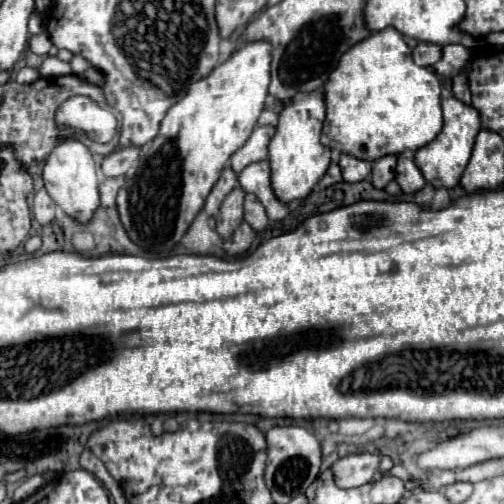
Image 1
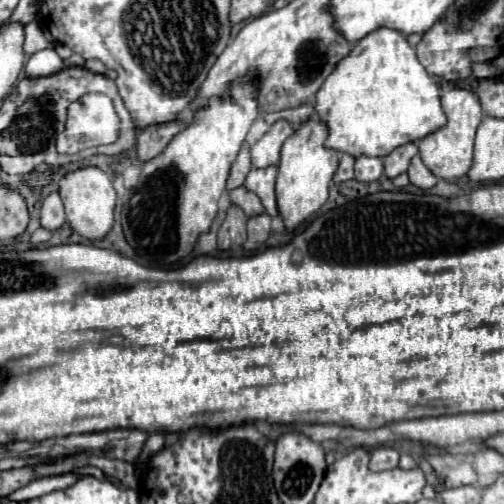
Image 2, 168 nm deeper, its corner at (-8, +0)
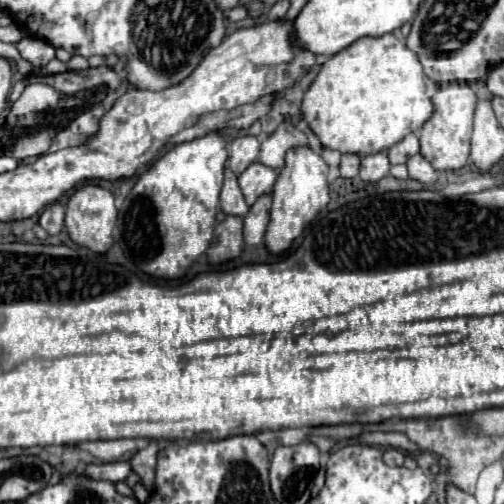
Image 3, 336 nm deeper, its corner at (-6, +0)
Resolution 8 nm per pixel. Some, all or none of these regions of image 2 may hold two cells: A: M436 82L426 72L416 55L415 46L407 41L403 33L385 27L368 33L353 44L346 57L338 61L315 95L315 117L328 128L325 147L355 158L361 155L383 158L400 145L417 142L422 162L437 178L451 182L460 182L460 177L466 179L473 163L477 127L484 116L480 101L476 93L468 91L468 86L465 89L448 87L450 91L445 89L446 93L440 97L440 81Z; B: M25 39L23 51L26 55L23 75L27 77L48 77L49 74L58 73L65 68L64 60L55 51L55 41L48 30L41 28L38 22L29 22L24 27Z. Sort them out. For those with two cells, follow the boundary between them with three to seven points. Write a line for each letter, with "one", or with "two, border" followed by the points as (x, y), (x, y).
A: two, border (440, 97), (440, 105), (446, 118), (444, 123), (416, 141)
B: two, border (54, 48), (41, 48), (26, 57)

